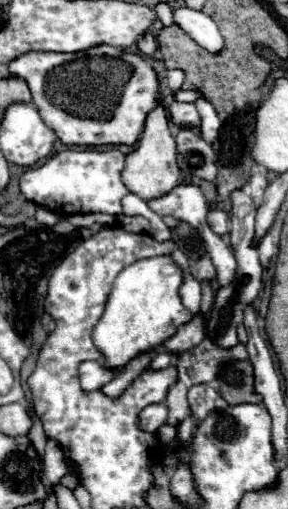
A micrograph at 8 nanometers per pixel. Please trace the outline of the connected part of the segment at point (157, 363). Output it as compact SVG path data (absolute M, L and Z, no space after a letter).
M160 351L160 353L152 359L150 369L166 369L166 367L170 367L170 365L176 365L176 361L178 361L178 357L176 357L174 353Z

